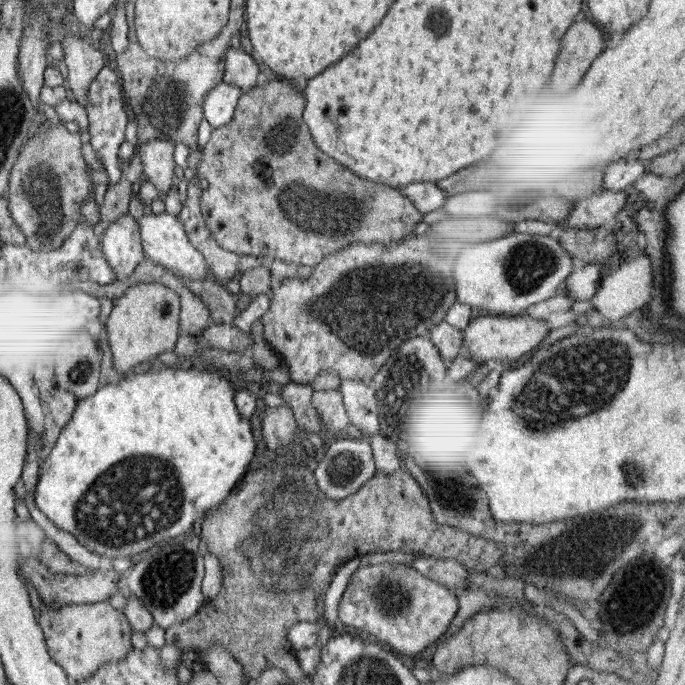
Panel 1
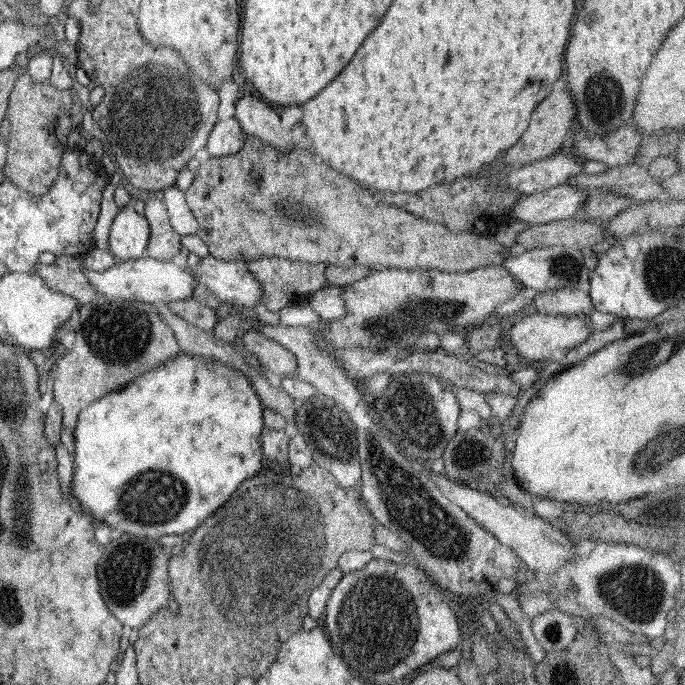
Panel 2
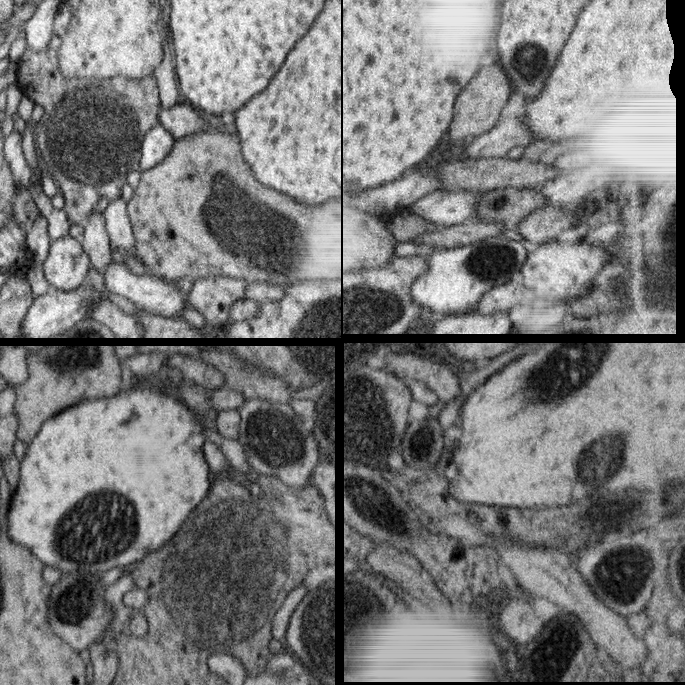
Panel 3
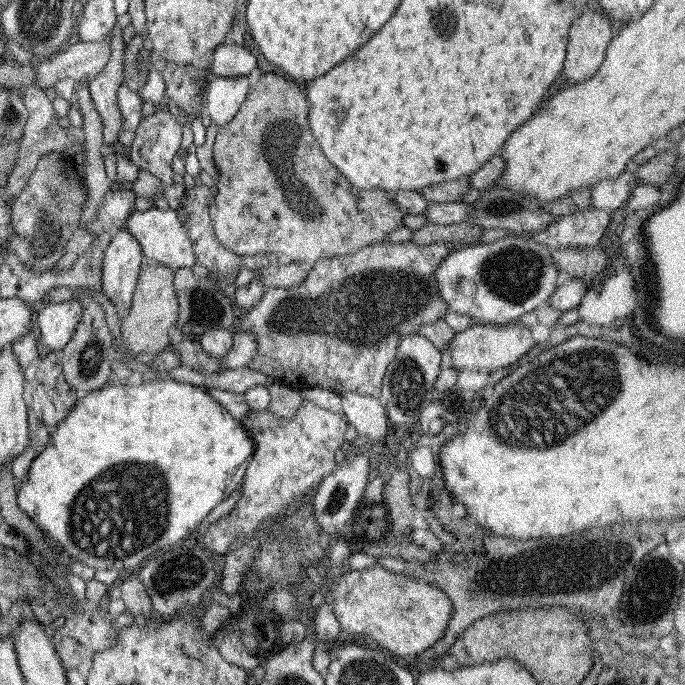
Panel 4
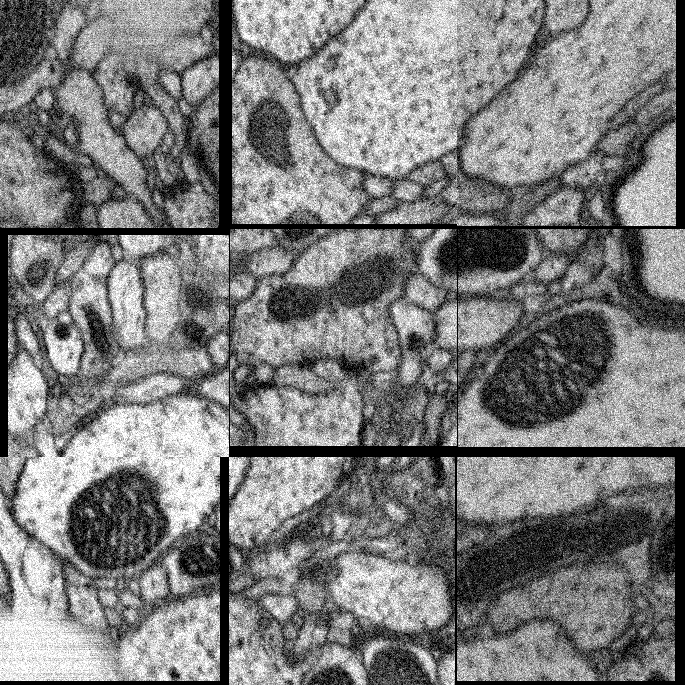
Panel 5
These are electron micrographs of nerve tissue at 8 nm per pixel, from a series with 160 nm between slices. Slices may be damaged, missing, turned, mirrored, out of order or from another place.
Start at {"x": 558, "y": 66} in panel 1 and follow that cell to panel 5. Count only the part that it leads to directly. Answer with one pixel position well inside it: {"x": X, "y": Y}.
{"x": 568, "y": 0}

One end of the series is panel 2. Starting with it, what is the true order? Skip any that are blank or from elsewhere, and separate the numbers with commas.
2, 3, 1, 4, 5

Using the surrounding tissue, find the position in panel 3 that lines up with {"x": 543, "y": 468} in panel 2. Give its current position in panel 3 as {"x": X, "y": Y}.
{"x": 502, "y": 459}

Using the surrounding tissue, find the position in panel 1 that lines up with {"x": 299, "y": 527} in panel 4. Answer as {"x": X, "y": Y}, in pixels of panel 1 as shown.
{"x": 299, "y": 527}

